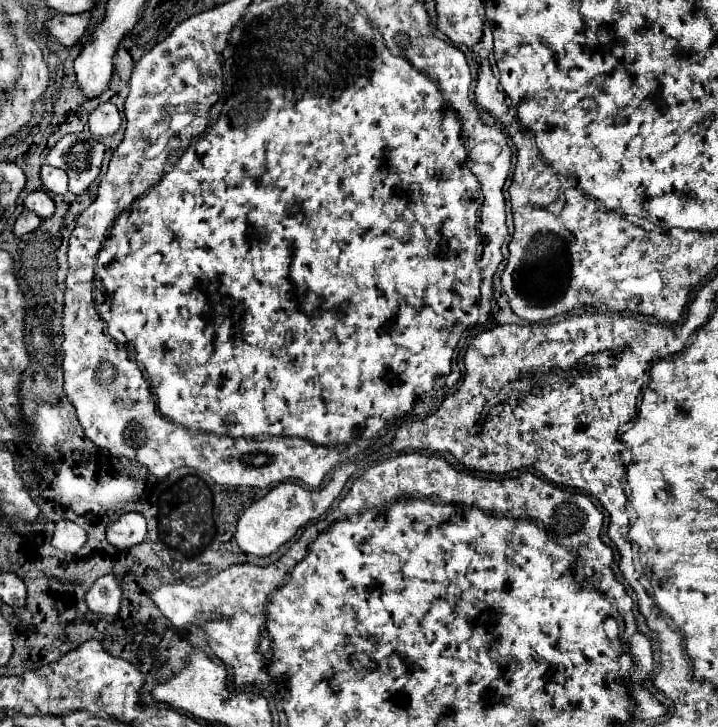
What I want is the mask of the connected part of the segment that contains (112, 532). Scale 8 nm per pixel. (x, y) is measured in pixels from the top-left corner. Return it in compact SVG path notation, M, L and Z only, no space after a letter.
M137 512L123 514L117 522L107 526L107 542L117 550L129 550L145 540L147 524L145 518Z

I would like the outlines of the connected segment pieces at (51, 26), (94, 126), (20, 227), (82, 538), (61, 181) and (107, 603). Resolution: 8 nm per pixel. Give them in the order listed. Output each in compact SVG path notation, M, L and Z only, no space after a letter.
M89 12L75 14L75 16L57 14L55 18L51 18L47 22L47 30L63 46L73 46L73 44L77 44L85 36L85 32L89 28L89 22L91 22L91 14Z
M99 104L97 110L89 116L89 130L93 136L113 136L121 128L121 116L115 104Z
M25 210L25 212L21 212L21 216L17 218L13 232L15 232L15 236L23 236L23 234L29 234L29 232L33 232L35 228L39 228L39 224L41 224L41 218L37 218L37 214L33 216L33 214L29 214L29 212Z
M69 520L57 522L53 542L51 542L55 548L75 554L79 548L85 546L85 542L87 542L87 534L81 526L77 526L75 522L69 522Z
M49 164L41 166L41 180L47 192L51 194L67 194L67 174Z
M111 574L99 578L85 594L85 602L87 602L87 608L95 614L115 616L121 606L121 588L117 584L117 578Z

